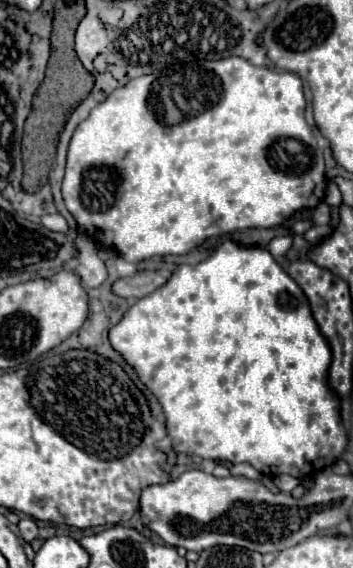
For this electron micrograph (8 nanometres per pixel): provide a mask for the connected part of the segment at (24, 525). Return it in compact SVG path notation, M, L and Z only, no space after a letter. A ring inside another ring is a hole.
M22 517L18 523L18 529L20 529L20 535L24 537L24 541L32 541L38 537L38 525L33 518Z

